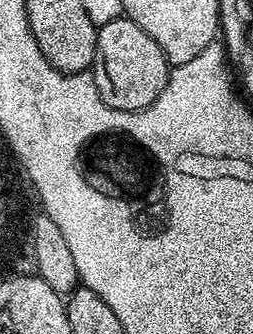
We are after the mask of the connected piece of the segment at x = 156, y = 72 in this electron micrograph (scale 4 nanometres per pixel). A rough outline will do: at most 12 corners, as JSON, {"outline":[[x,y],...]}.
{"outline":[[132,18],[98,27],[93,73],[111,110],[161,96],[169,63]]}

